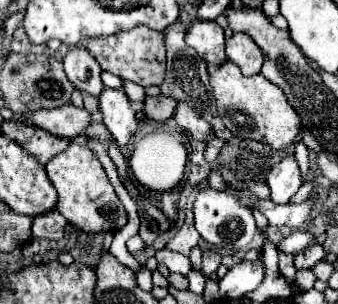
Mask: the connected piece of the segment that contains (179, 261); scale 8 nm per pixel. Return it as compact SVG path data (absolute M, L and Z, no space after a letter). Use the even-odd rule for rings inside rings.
M162 248L156 252L156 260L160 264L164 264L170 272L178 272L178 274L188 274L192 270L192 264L190 264L190 258L180 254L180 252L172 252L168 248Z

